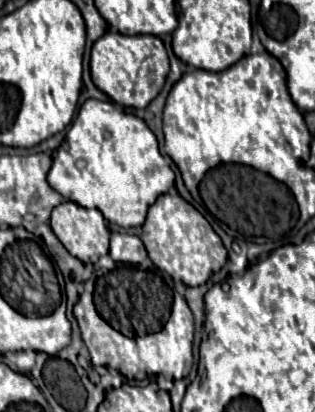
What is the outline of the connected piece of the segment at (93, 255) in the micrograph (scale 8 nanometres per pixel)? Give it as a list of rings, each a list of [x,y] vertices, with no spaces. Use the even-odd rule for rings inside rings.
[[[64,201],[52,213],[52,229],[82,263],[96,263],[108,255],[108,225],[98,209],[86,209],[78,203]]]

